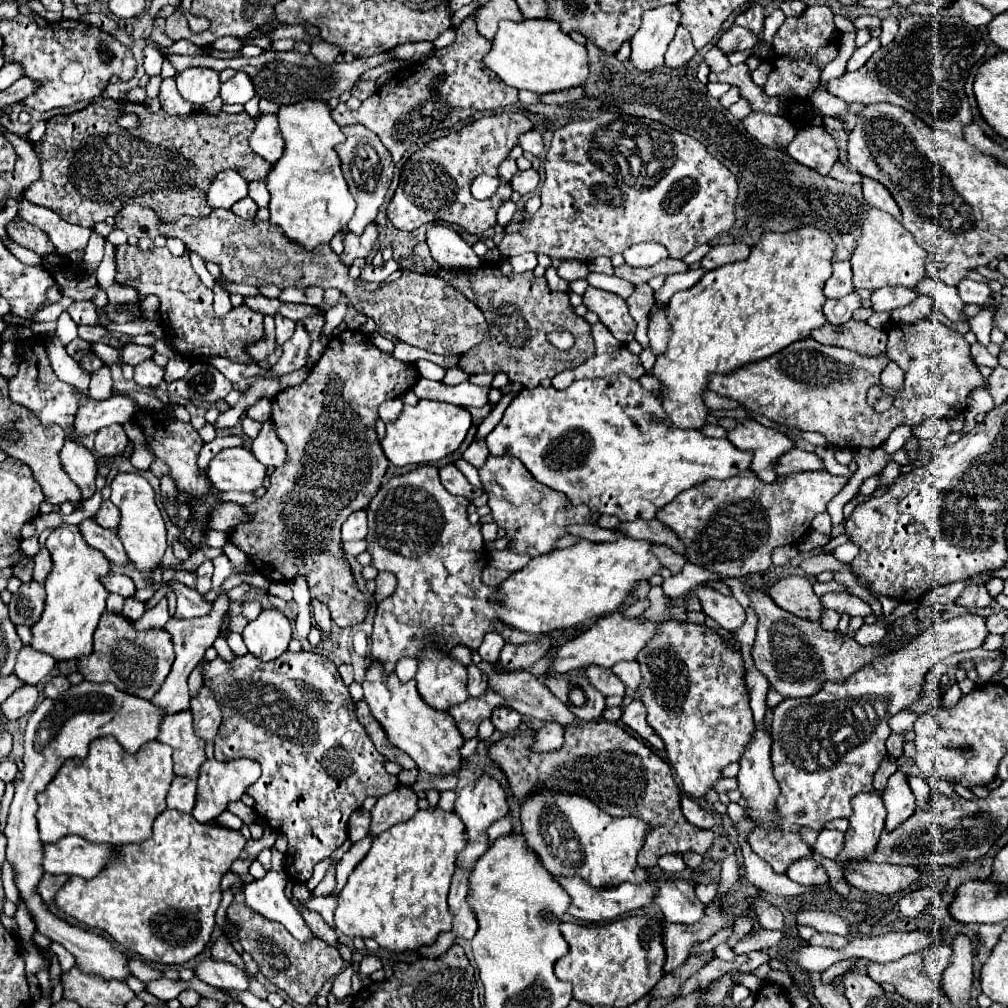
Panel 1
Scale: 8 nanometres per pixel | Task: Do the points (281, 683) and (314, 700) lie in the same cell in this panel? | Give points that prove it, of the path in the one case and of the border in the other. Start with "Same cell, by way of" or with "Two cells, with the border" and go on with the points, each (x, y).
Same cell, by way of (298, 700)

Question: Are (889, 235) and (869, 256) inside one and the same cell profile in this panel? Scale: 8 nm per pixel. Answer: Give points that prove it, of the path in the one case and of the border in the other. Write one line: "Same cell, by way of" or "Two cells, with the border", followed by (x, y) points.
Same cell, by way of (880, 248)

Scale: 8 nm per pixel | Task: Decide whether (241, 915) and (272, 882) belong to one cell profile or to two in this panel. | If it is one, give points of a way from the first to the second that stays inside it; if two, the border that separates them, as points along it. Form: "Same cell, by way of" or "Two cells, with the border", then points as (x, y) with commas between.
Two cells, with the border (243, 891), (246, 904), (252, 910), (261, 914), (264, 918), (268, 918), (268, 920), (283, 924), (286, 930), (295, 938)

